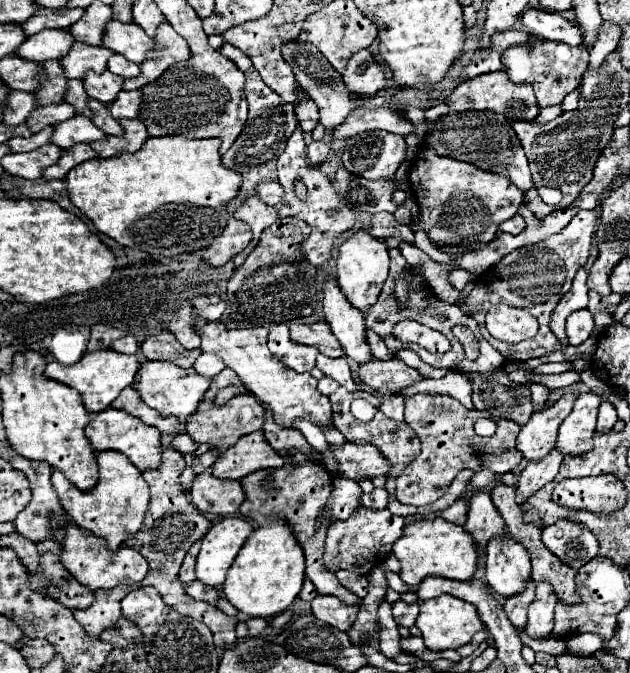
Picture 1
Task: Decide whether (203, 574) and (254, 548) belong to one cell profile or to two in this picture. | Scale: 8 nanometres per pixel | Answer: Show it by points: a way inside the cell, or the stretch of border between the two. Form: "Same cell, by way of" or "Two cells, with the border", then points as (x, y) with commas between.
Two cells, with the border (221, 587), (224, 585), (230, 566), (235, 562), (242, 546), (248, 541), (254, 526)

